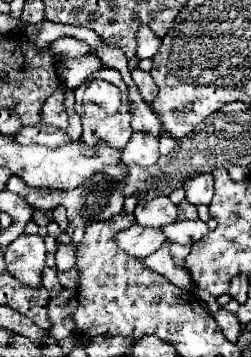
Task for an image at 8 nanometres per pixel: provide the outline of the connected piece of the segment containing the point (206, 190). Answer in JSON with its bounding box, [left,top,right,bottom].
[183,173,215,205]

